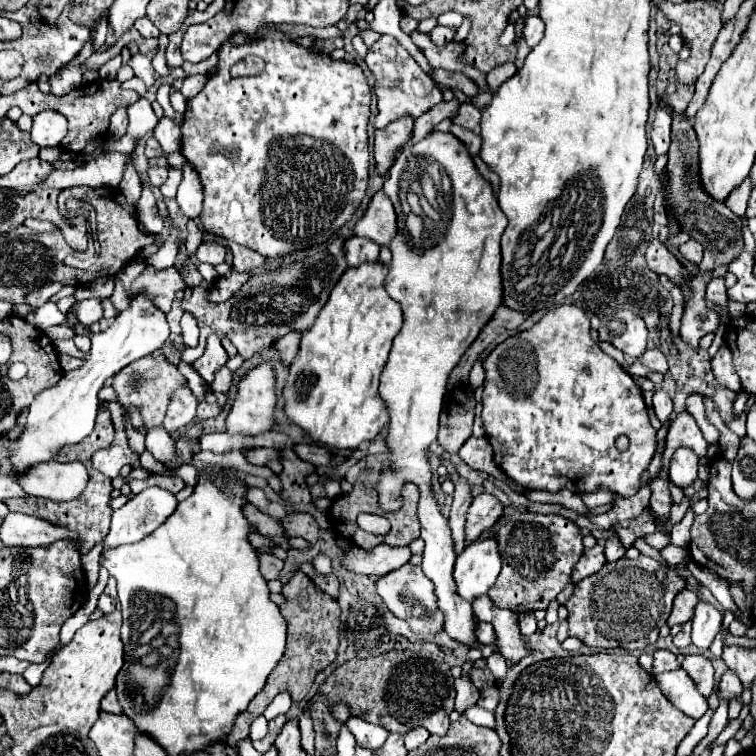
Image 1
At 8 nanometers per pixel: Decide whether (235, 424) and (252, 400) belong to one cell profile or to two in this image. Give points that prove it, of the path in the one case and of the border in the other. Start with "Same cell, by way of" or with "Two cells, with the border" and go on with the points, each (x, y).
Same cell, by way of (241, 412)

